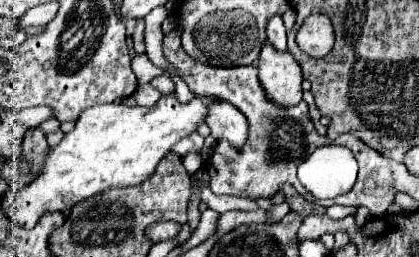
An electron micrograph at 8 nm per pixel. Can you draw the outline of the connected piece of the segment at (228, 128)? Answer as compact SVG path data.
M217 101L209 113L207 113L207 119L205 123L209 125L211 129L211 135L221 141L229 141L233 147L243 147L247 143L247 135L249 135L249 123L247 119L241 115L241 111L231 105L231 103L221 103Z

